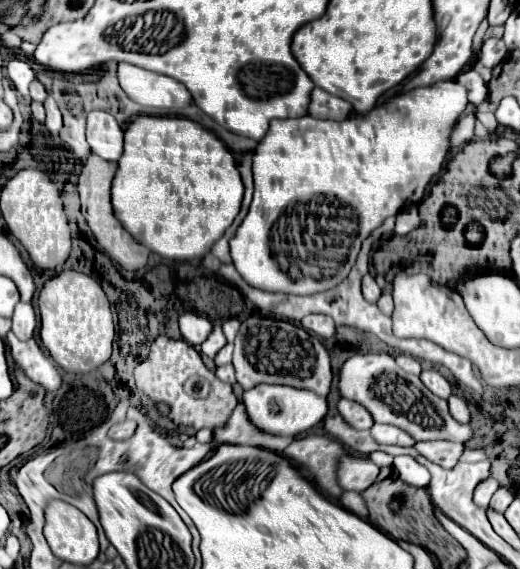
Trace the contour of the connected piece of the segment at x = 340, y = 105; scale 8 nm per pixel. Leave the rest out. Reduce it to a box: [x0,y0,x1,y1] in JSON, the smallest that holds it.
[309,87,351,121]

